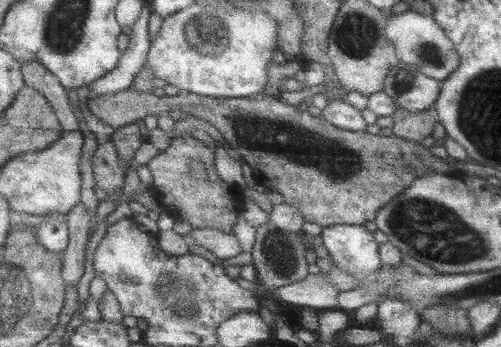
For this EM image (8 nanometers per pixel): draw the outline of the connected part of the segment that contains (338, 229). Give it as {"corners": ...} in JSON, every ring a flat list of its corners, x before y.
{"corners":[[337,224,322,228,322,244,329,250,333,265,342,272,365,278,383,268,384,262,380,254,380,243,376,242,374,233,364,225]]}

